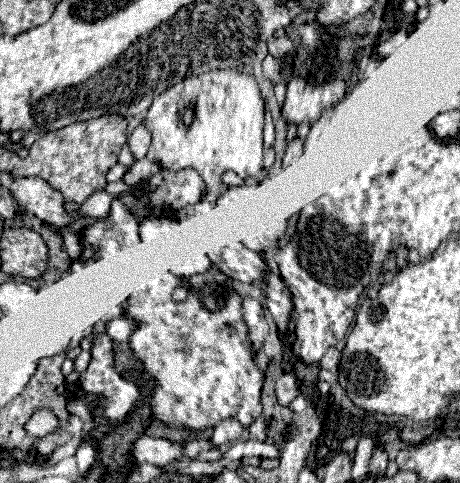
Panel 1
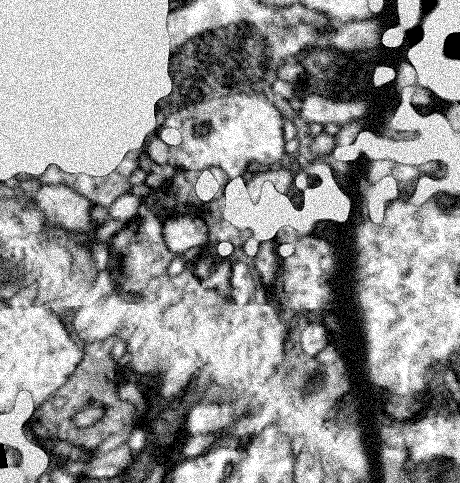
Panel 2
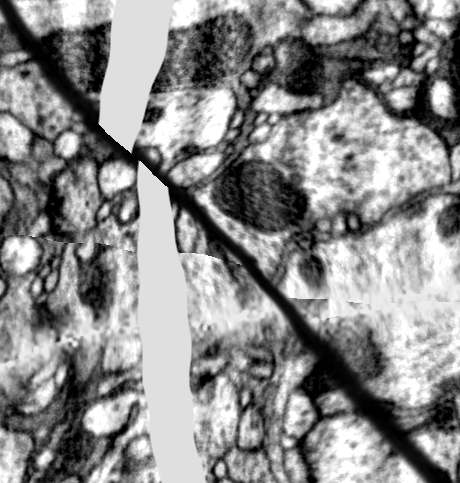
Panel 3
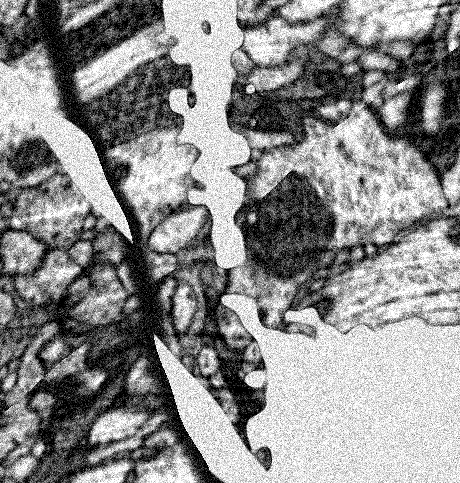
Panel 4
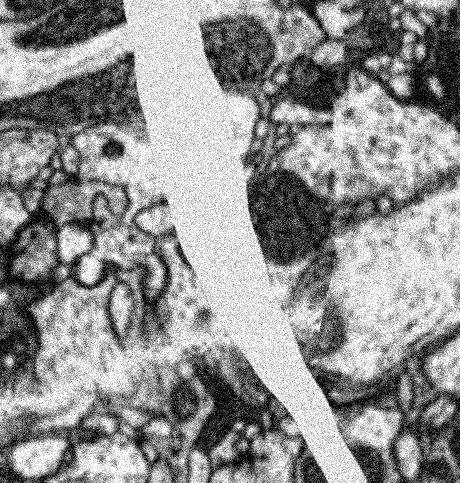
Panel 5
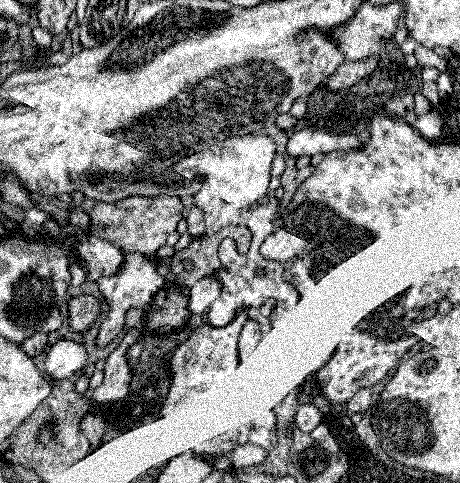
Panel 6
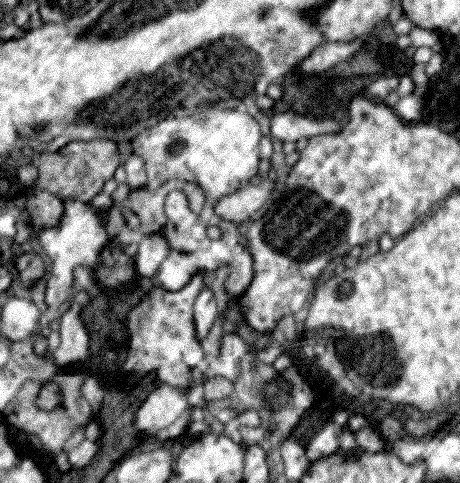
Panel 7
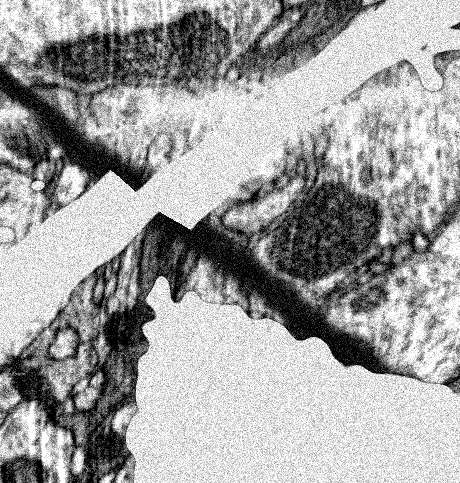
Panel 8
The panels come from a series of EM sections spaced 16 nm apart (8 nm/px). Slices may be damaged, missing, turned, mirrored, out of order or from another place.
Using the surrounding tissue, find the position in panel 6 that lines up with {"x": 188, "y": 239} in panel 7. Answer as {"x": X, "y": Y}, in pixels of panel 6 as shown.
{"x": 236, "y": 280}

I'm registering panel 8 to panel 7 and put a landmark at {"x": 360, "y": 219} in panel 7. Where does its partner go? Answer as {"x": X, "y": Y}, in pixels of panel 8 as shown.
{"x": 389, "y": 214}

